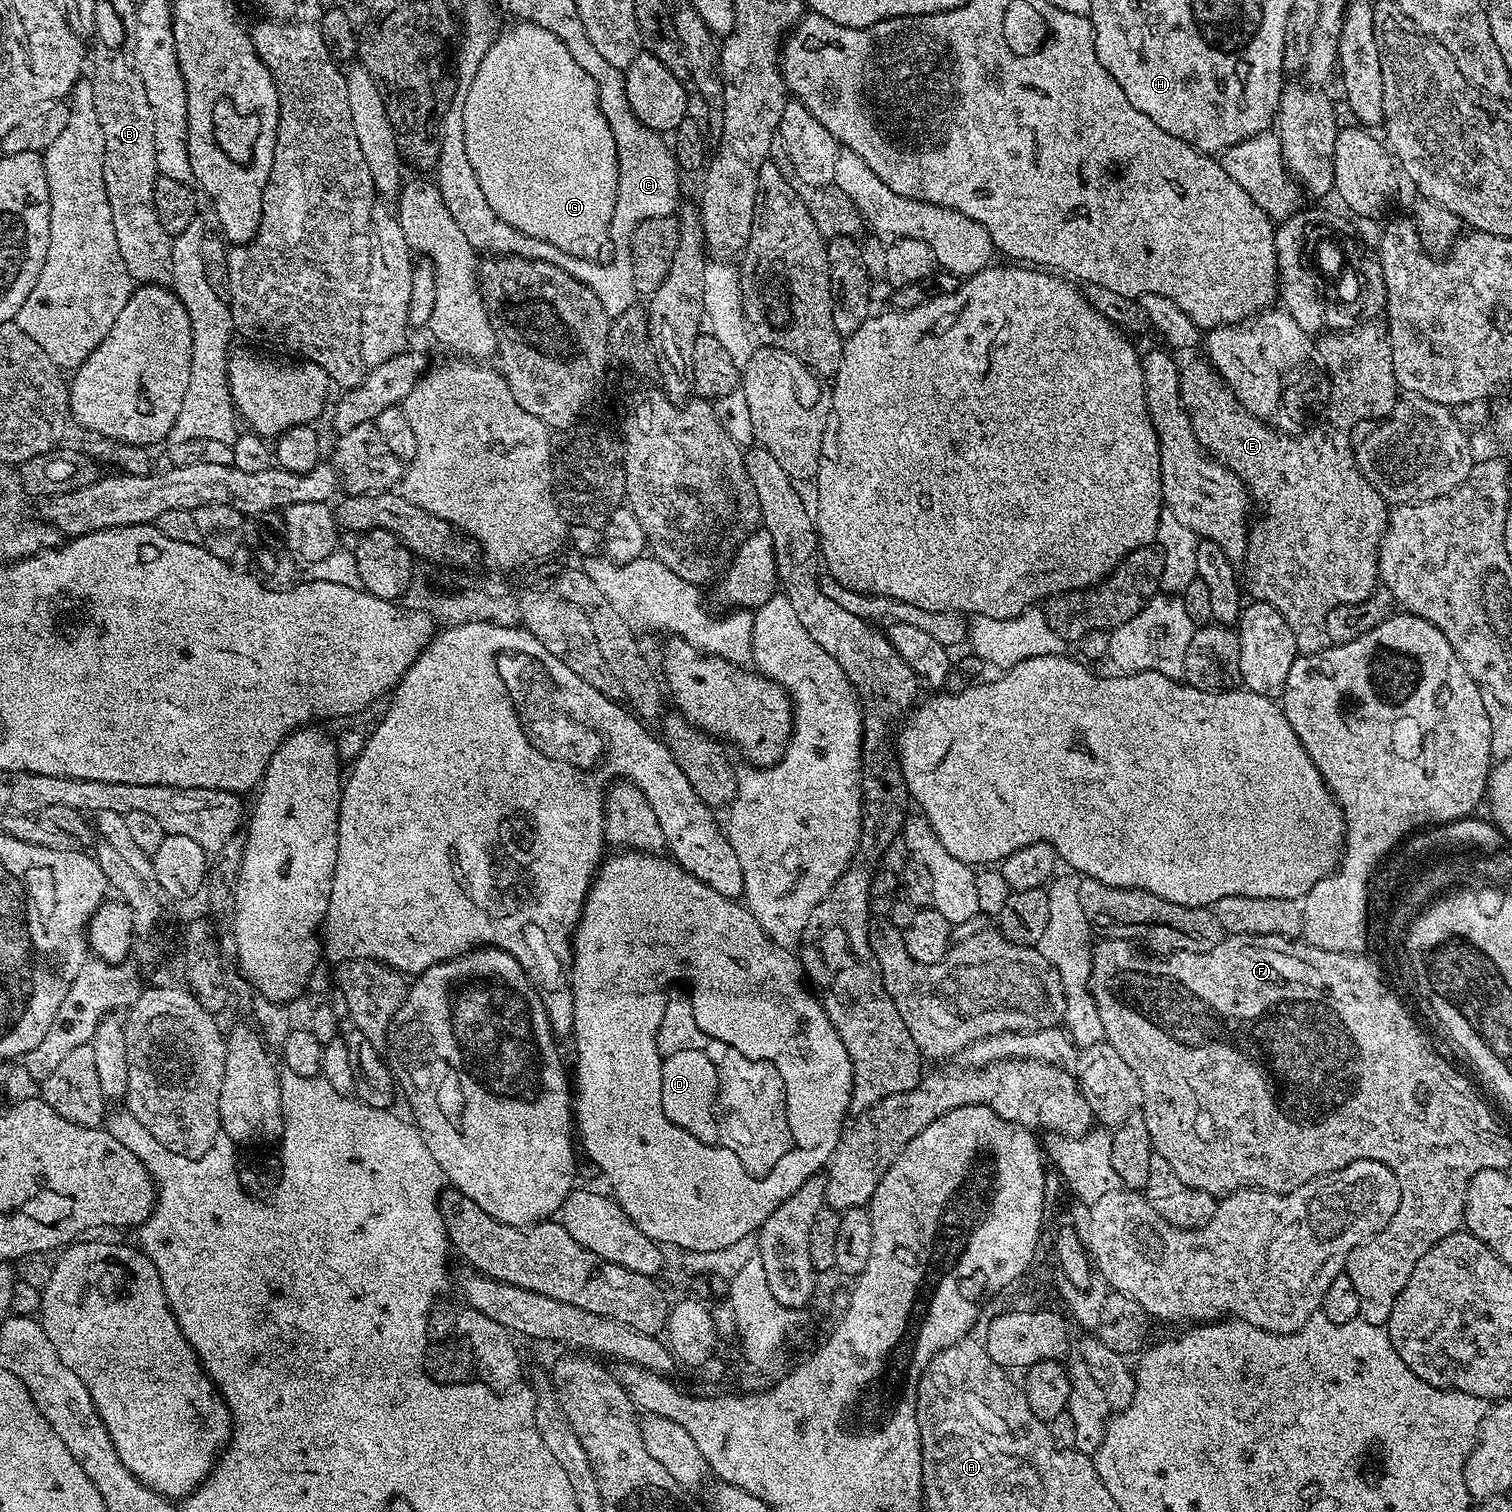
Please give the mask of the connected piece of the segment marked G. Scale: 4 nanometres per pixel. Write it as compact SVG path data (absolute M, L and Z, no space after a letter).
M520 22L513 28L508 28L497 35L485 57L482 58L481 68L474 76L470 85L465 105L462 109L463 129L466 138L466 154L470 157L470 166L474 166L474 175L478 177L478 186L482 186L482 194L486 194L486 202L502 222L514 226L514 230L522 230L522 234L530 238L541 239L550 243L568 255L596 258L600 255L600 247L607 245L612 230L614 206L618 198L618 154L614 134L606 122L600 109L600 95L596 89L594 78L570 54L570 50L562 43L549 28L543 28L531 22Z

